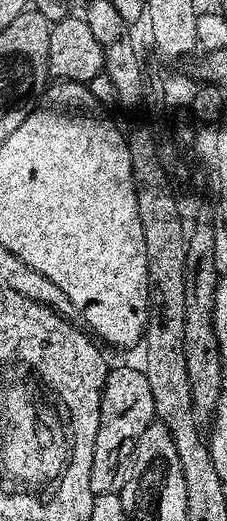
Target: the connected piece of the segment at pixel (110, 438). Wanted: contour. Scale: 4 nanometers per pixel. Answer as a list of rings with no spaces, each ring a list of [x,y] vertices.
[[[119,365],[108,368],[105,387],[101,395],[101,419],[97,427],[97,443],[93,447],[93,471],[89,474],[89,487],[97,493],[118,493],[122,494],[128,474],[119,473],[119,468],[134,454],[137,439],[145,432],[152,421],[156,420],[155,404],[153,403],[153,391],[149,391],[149,379],[144,375],[142,368],[131,365]]]

